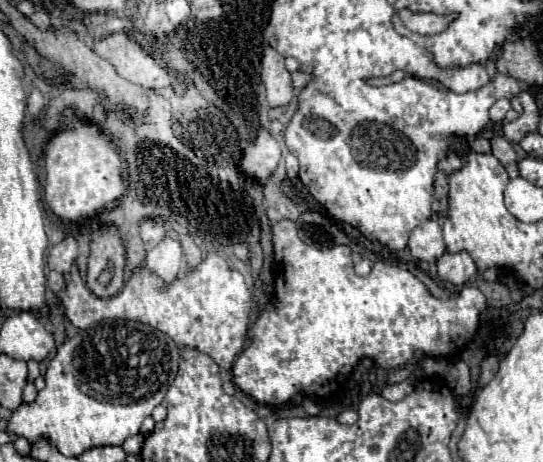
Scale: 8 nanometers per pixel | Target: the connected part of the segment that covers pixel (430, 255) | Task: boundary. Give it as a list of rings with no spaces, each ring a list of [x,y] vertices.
[[[432,219],[418,225],[410,233],[408,247],[410,247],[412,257],[416,257],[420,261],[436,261],[436,259],[440,259],[444,255],[444,251],[446,251],[440,225],[436,221],[432,221]]]

